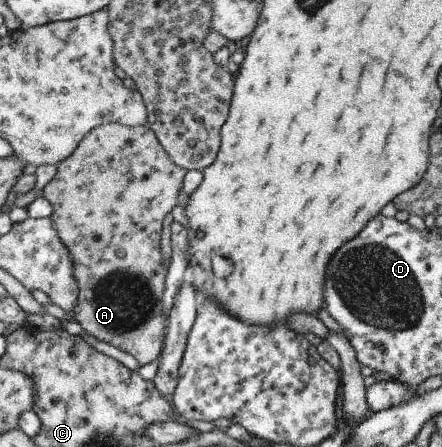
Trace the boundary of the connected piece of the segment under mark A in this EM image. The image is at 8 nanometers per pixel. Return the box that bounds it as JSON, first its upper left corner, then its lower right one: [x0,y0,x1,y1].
[40,123,185,364]

